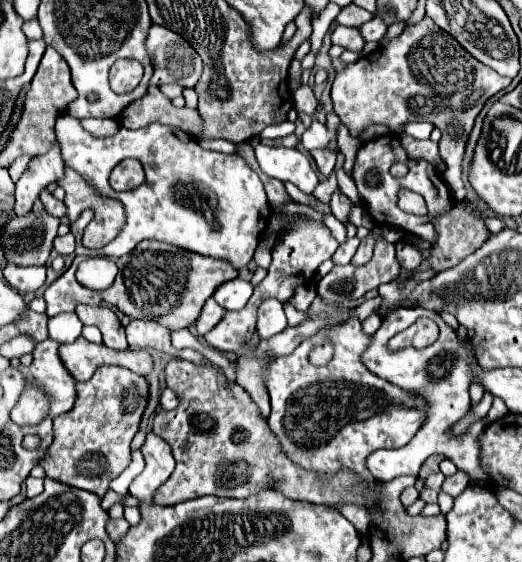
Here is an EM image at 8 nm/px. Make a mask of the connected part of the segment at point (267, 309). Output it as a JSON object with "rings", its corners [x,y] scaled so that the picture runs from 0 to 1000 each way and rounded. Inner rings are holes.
{"rings":[[[525,530],[506,534],[492,559],[490,587],[498,593],[498,603],[517,603],[544,582],[548,582],[548,560],[540,539]]]}

